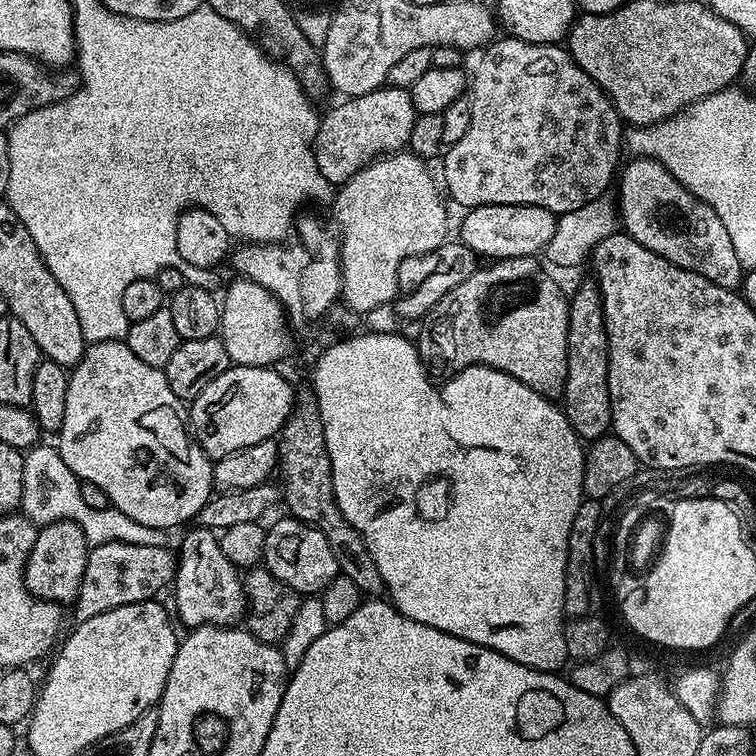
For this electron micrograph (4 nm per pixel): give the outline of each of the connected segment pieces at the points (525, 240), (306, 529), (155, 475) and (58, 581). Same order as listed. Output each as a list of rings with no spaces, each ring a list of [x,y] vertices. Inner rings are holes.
[[[491,204],[469,208],[460,220],[459,243],[466,245],[477,257],[489,261],[509,260],[523,256],[539,257],[547,249],[556,229],[557,213],[542,206],[521,204]],[[488,256],[488,257],[484,257]]]
[[[295,518],[287,519],[267,525],[263,567],[268,568],[274,578],[286,582],[286,586],[295,592],[319,594],[333,578],[340,575],[338,558],[334,558],[334,550],[330,550],[330,542],[326,542],[326,534],[322,534],[322,530]]]
[[[107,340],[106,342],[89,345],[85,349],[83,358],[69,371],[68,389],[66,390],[66,418],[62,418],[58,439],[60,439],[58,447],[62,462],[66,462],[66,466],[70,466],[73,474],[82,482],[94,482],[94,486],[98,486],[98,490],[103,490],[106,494],[111,507],[122,510],[122,514],[126,514],[126,518],[134,518],[134,522],[142,522],[142,526],[171,530],[171,528],[178,527],[179,524],[185,523],[184,525],[187,525],[189,522],[195,521],[196,516],[202,510],[202,506],[206,506],[214,495],[214,485],[212,483],[213,461],[202,451],[190,431],[190,412],[185,401],[180,400],[174,394],[174,390],[170,390],[170,382],[168,377],[164,375],[163,368],[146,366],[146,362],[142,362],[140,358],[135,357],[127,341]]]
[[[73,520],[45,524],[36,533],[36,541],[24,567],[24,581],[28,591],[38,600],[47,600],[61,606],[71,605],[82,586],[90,546],[82,530]]]

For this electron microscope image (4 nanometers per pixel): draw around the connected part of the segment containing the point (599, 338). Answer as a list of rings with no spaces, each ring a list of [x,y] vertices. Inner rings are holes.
[[[595,282],[584,284],[576,293],[571,293],[568,302],[568,362],[566,386],[562,397],[562,407],[572,429],[583,441],[591,442],[605,435],[612,425],[612,411],[609,402],[608,384],[608,335],[604,321],[604,307],[600,297],[600,285]]]

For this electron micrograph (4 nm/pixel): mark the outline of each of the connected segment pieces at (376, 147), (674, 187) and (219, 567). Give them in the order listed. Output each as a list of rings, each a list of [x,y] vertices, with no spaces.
[[[375,88],[370,94],[361,96],[349,96],[339,101],[328,113],[319,117],[320,128],[317,130],[317,138],[313,143],[313,154],[318,170],[326,182],[333,186],[345,184],[358,170],[365,168],[367,164],[373,164],[382,156],[391,156],[408,148],[410,130],[414,130],[414,122],[417,118],[416,107],[412,105],[412,94],[406,88]]]
[[[632,158],[629,161],[618,172],[619,227],[634,242],[640,242],[646,250],[654,250],[654,254],[674,262],[674,266],[682,266],[682,270],[690,270],[723,288],[739,289],[746,269],[738,254],[734,254],[734,242],[730,242],[722,218],[706,202],[690,194],[657,160]]]
[[[192,526],[187,529],[188,533],[184,536],[184,541],[178,547],[178,563],[176,565],[176,579],[174,581],[174,589],[176,588],[176,612],[180,615],[179,623],[185,624],[185,629],[191,630],[201,628],[207,624],[218,624],[221,626],[232,626],[237,623],[236,620],[245,615],[246,601],[244,598],[244,582],[242,579],[241,569],[235,568],[230,562],[230,558],[226,558],[226,554],[222,554],[222,546],[218,539],[217,533],[211,528],[202,528]]]

